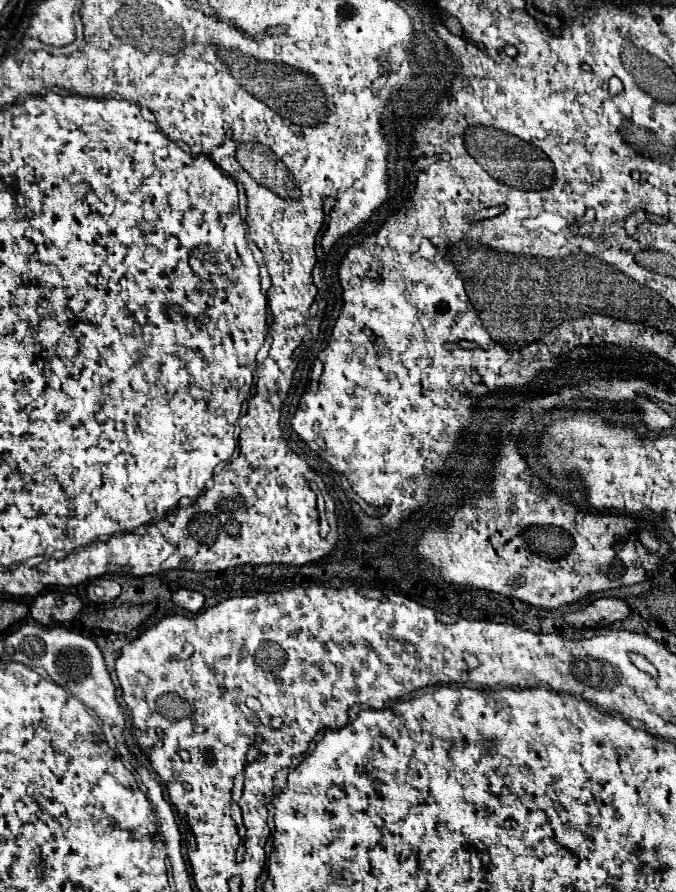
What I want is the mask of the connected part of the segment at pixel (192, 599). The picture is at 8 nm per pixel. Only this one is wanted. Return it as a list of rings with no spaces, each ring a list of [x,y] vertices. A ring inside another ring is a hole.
[[[179,589],[179,591],[173,593],[173,603],[179,605],[181,609],[197,613],[197,611],[201,611],[205,597],[203,597],[203,593],[197,593],[197,591],[191,591],[191,589]]]

